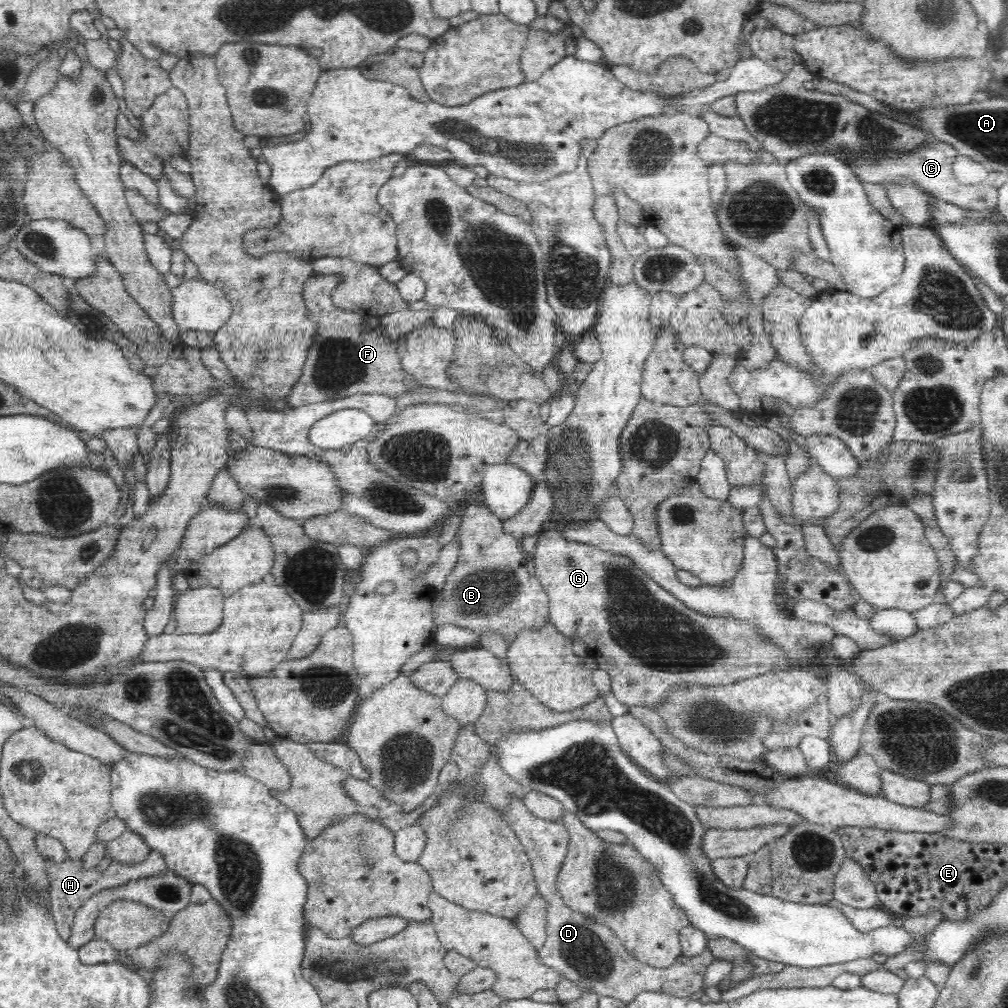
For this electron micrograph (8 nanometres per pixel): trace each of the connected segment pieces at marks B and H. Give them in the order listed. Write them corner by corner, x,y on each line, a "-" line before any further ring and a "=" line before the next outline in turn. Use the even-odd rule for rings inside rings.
480,489
466,502
469,508
465,510
463,520
456,530
454,539
460,542
458,548
458,562
452,573
446,579
446,585
442,590
433,590
432,598
429,600
432,606
430,612
433,622
438,626
454,624
463,628
470,628
480,634
484,632
497,632
505,637
509,644
516,640
518,634
525,629
539,630
550,623
549,597
543,590
542,584
530,576
526,568
529,556
522,549
521,539
508,536
503,531
501,521
481,500
=
154,850
146,856
146,860
142,860
140,864
120,864
112,862
107,869
99,872
96,868
84,868
80,860
66,859
62,863
54,863
50,859
46,859
46,874
50,881
50,909
51,915
55,920
55,927
62,937
62,940
68,940
72,932
72,925
76,911
84,904
91,896
98,892
112,887
118,887
126,884
129,880
138,880
138,878
150,878
150,876
158,876
164,874
167,870
165,857

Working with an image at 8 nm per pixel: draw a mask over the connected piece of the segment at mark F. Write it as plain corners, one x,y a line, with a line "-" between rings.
318,274
304,282
302,296
309,319
317,324
317,334
309,346
301,377
286,399
288,406
298,408
355,394
385,394
397,400
406,391
417,391
421,385
401,367
405,335
389,340
380,328
362,331
362,314
342,310
332,302
330,294
336,284
336,276

